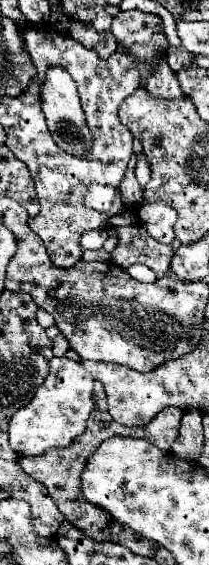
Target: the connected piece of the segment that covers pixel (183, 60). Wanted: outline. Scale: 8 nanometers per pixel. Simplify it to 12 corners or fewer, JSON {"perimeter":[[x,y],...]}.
{"perimeter":[[168,49],[168,65],[180,71],[192,63],[192,53]]}

